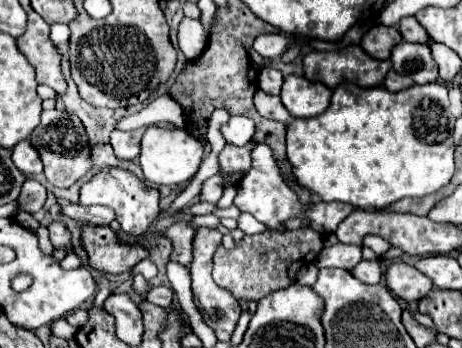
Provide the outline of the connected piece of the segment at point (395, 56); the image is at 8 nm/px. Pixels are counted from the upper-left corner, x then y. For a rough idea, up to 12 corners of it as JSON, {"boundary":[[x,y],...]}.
{"boundary":[[401,42],[391,50],[395,72],[417,84],[439,78],[427,44]]}

